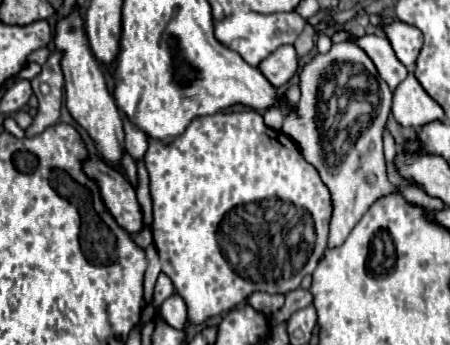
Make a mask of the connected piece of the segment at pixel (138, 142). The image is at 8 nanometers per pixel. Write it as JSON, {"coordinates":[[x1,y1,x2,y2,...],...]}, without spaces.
{"coordinates":[[122,116,122,120,124,120,124,132,126,132,126,150,134,160,142,160,142,156,148,148,146,136,142,134,142,130,136,130,132,120,128,120,126,116]]}

